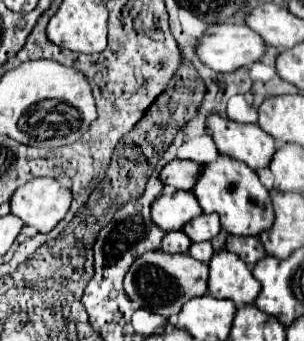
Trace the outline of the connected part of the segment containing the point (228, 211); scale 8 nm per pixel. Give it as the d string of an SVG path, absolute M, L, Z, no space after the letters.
M218 155L214 163L204 165L192 191L200 201L204 213L220 215L222 229L230 235L258 237L274 223L274 209L268 189L260 183L258 175L246 163L236 163L236 159L224 159L222 155Z

